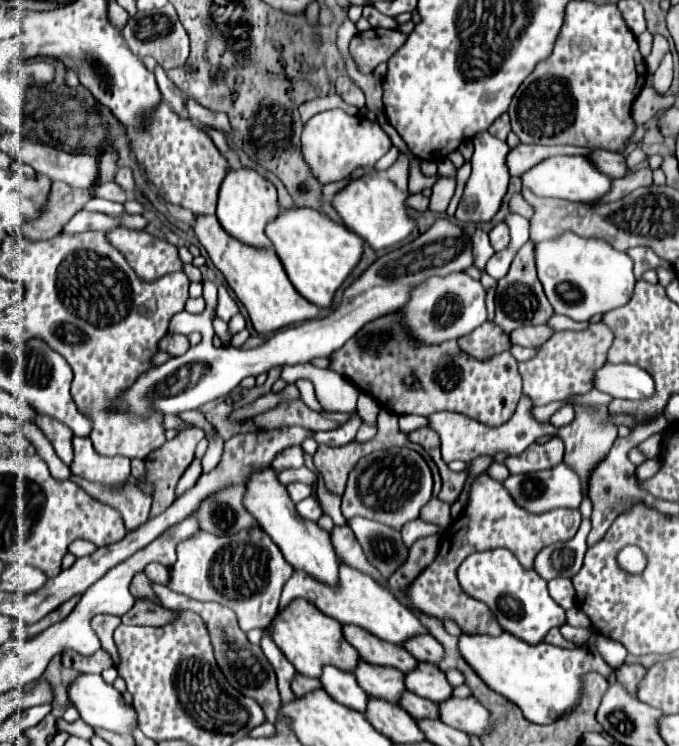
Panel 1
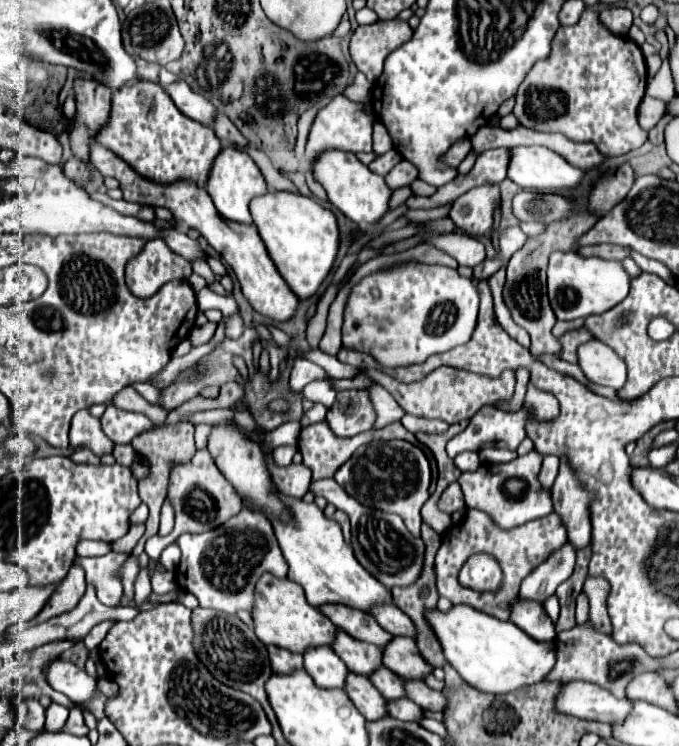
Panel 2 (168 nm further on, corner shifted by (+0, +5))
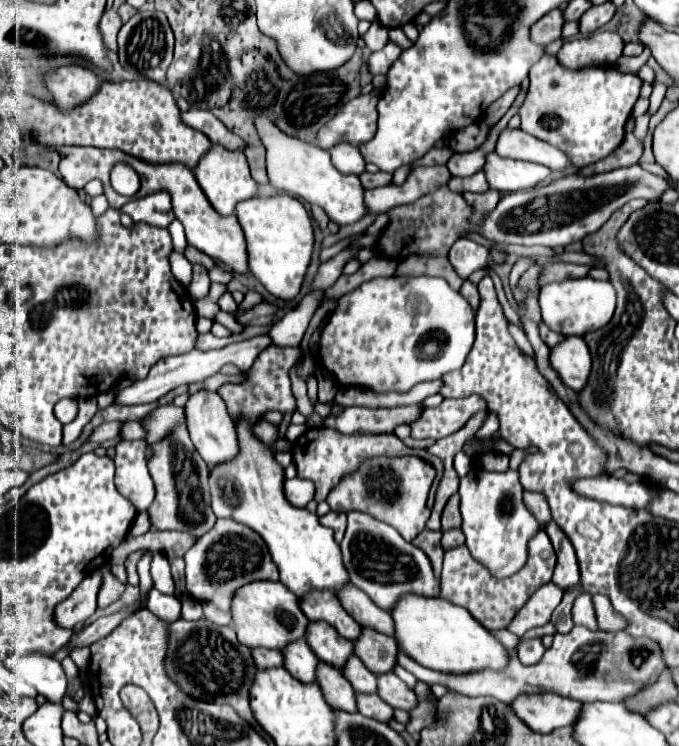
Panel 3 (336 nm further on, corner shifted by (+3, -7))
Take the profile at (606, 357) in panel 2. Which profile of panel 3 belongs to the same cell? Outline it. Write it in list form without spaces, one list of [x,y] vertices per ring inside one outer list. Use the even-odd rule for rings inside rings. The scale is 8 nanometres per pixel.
[[[569,336],[551,348],[551,366],[569,388],[575,392],[583,390],[591,374],[591,354],[585,340],[581,336]]]

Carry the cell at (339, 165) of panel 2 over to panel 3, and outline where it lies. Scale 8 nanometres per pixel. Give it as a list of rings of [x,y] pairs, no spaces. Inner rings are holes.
[[[259,118],[255,120],[255,126],[263,140],[263,146],[267,148],[267,174],[273,188],[287,192],[289,196],[303,198],[309,204],[319,204],[339,226],[355,224],[369,212],[365,204],[365,188],[361,186],[359,176],[339,172],[333,166],[327,150],[287,136],[271,120]]]

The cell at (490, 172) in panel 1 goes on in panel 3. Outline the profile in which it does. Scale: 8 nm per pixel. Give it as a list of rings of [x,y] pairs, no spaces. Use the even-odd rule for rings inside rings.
[[[457,240],[449,250],[449,260],[457,274],[467,280],[475,270],[481,270],[489,260],[489,250],[473,240]]]

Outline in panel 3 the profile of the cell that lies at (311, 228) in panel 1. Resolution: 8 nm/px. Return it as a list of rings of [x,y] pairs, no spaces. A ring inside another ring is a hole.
[[[287,194],[239,202],[235,210],[247,238],[247,254],[253,276],[273,296],[281,300],[293,300],[301,292],[315,246],[313,220],[309,212],[297,198]]]

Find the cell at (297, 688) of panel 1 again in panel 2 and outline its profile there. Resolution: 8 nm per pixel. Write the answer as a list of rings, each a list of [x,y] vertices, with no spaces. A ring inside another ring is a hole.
[[[268,646],[270,654],[270,666],[274,672],[292,672],[294,668],[302,668],[302,654],[278,648],[278,646]]]

